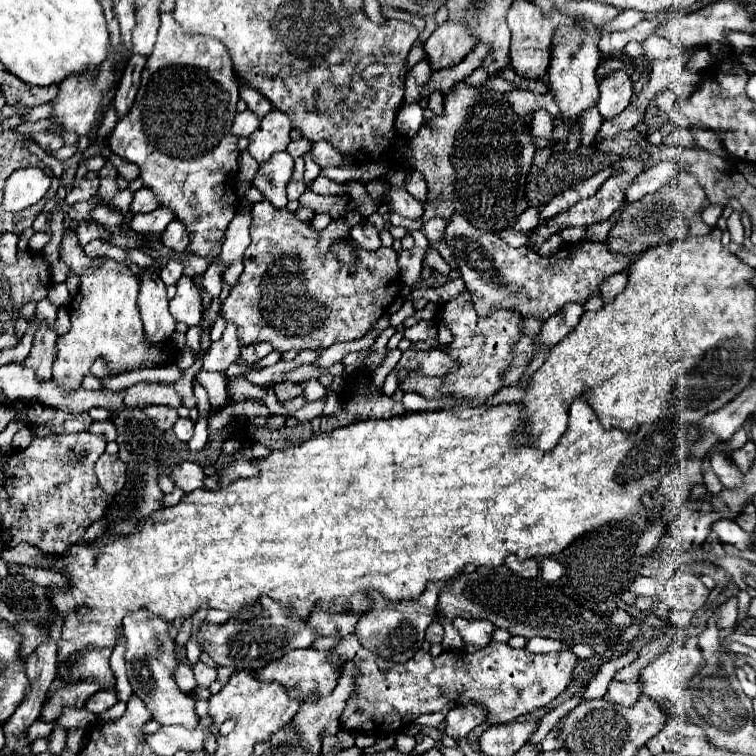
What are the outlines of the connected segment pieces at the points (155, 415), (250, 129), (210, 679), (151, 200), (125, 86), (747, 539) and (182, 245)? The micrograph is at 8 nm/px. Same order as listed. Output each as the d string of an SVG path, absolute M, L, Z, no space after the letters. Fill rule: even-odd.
M151 404L151 406L145 406L145 416L159 428L159 430L171 430L173 424L177 422L177 410L169 408L169 406L163 406L163 404Z
M245 110L245 112L239 112L235 122L233 122L233 134L237 134L237 138L241 136L251 136L257 126L259 126L259 118L255 118L255 114L251 110Z
M199 662L193 666L193 672L195 672L195 680L199 686L211 686L215 680L217 680L217 670Z
M139 188L135 194L133 194L133 202L129 206L129 212L131 214L145 214L145 212L151 212L157 208L157 200L155 200L155 194L151 190L145 190L145 188Z
M133 54L127 60L127 66L125 66L125 70L121 74L121 80L119 80L119 86L117 86L117 94L115 94L115 100L113 100L113 108L115 108L117 120L121 120L133 106L133 100L135 100L139 84L141 84L141 70L145 66L145 60L147 58L137 56L137 54Z
M721 518L721 520L713 522L713 530L717 532L717 536L719 536L723 542L733 544L733 546L737 546L739 550L749 548L749 546L753 544L751 538L755 536L755 534L745 532L743 528L739 528L739 524L737 524L735 520L731 520L731 518Z
M173 220L167 226L167 230L163 232L161 242L163 242L163 246L167 246L167 248L171 248L175 252L183 252L187 248L187 244L189 244L189 232L185 230L185 226L179 220Z

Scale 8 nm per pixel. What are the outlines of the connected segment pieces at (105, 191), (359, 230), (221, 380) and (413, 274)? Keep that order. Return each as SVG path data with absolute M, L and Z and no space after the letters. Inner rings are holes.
M103 178L103 180L101 180L101 188L99 188L99 192L97 192L97 194L105 200L105 204L109 204L109 202L111 202L111 198L117 194L117 184L115 184L115 180Z
M363 220L359 226L351 228L349 236L355 240L355 244L363 250L377 250L381 248L381 240L379 240L379 232L375 230L375 226L367 220Z
M201 370L197 374L197 380L203 384L203 388L209 392L209 402L213 408L223 408L227 402L227 390L225 390L225 374L221 372L205 372Z
M415 230L411 232L413 240L415 240L415 246L407 252L407 254L399 254L399 266L401 266L401 278L405 284L413 286L421 274L421 268L423 268L423 258L425 258L425 252L427 252L427 238L421 230Z

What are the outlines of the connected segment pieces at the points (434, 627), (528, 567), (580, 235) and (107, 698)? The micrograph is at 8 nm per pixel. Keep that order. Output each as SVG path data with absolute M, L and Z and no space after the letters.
M433 622L429 628L427 628L427 634L425 638L431 642L431 644L439 644L443 640L443 626L439 622Z
M507 556L507 560L505 560L505 566L509 566L517 576L521 576L521 578L537 578L537 574L539 574L539 564L537 564L537 560L527 560L527 562L519 562L517 560L517 556Z
M577 226L565 228L565 230L561 230L559 234L561 234L561 238L563 238L565 242L583 242L583 240L585 240L585 228L577 228Z
M99 690L99 692L95 692L95 694L87 700L85 708L87 708L89 712L93 712L93 714L101 714L101 712L109 710L115 702L117 702L117 694L115 694L115 692L111 692L111 690Z

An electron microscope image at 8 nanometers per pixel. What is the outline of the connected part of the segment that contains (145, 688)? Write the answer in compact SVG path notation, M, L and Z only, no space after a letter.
M135 610L123 620L123 634L127 638L127 676L133 686L133 694L145 702L153 720L159 724L179 724L193 728L199 722L199 716L195 714L195 700L181 692L177 682L173 682L173 670L179 662L175 658L175 642L167 634L167 628L167 622L149 614L147 610Z

